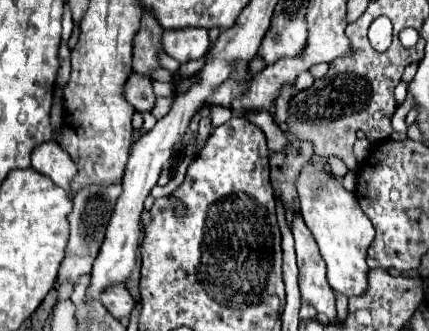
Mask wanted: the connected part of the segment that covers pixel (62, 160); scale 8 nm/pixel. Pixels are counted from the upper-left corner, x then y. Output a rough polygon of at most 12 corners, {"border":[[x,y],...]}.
{"border":[[54,141],[34,149],[32,167],[70,193],[78,173]]}

